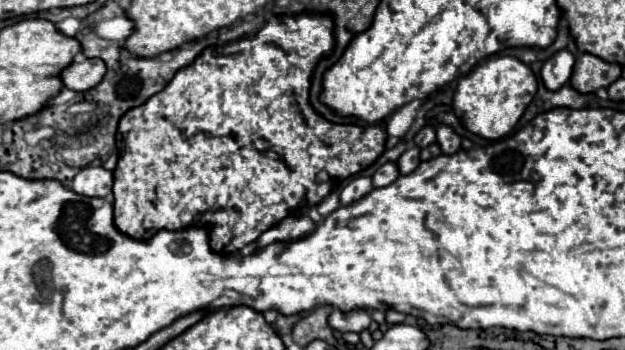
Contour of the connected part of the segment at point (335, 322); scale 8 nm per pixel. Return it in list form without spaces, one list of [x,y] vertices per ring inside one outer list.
[[[334,309],[330,313],[330,327],[346,333],[346,331],[364,331],[368,329],[372,323],[372,317],[370,317],[370,311],[368,309],[352,309],[352,311],[340,311],[340,309]]]

